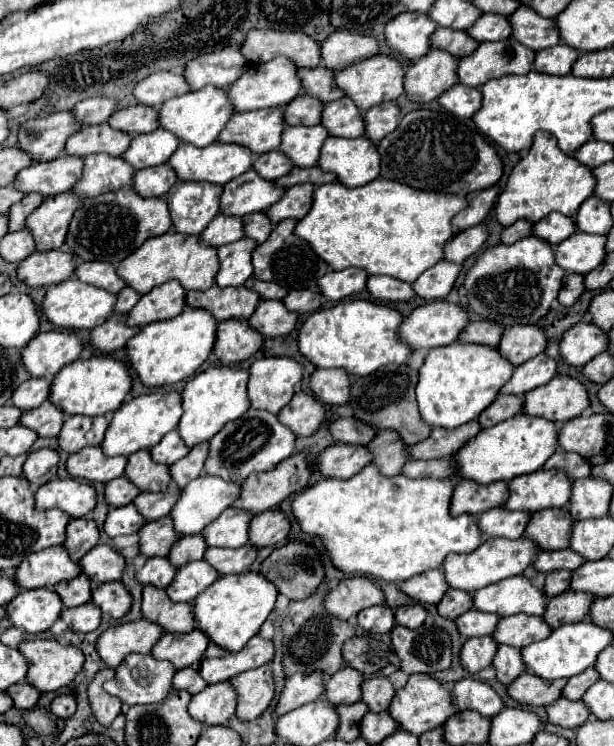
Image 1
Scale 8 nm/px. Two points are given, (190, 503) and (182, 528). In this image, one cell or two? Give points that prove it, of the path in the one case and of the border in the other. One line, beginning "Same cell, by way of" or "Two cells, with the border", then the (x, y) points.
Same cell, by way of (184, 515)

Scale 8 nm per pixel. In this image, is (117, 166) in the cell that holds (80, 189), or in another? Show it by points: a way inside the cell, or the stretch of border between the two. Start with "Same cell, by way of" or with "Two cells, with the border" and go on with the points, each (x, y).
Same cell, by way of (91, 173)

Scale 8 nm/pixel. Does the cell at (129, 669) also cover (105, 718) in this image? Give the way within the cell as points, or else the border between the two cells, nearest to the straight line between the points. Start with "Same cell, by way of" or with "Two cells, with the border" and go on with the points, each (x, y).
Two cells, with the border (115, 669), (116, 676), (106, 681), (103, 686), (110, 695), (118, 697), (123, 704)

